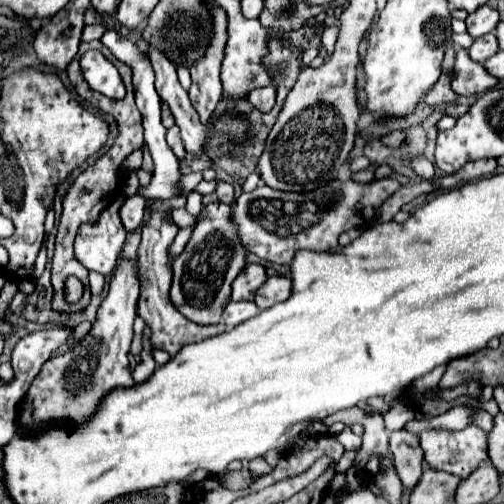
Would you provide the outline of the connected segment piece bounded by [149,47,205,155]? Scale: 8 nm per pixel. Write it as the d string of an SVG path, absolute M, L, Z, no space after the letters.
M149 49L149 59L155 71L155 89L163 103L171 109L175 117L175 125L181 129L181 139L187 151L199 155L205 147L205 127L199 121L199 115L195 107L191 105L187 91L181 87L177 79L175 65L167 61L163 53L157 53L157 49Z

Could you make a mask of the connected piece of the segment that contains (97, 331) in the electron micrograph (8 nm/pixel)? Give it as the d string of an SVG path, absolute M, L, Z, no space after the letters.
M121 261L113 273L109 295L99 307L97 321L89 335L67 353L49 359L35 377L27 399L19 407L19 429L29 433L49 423L77 425L97 409L97 403L109 389L133 385L129 369L129 345L133 339L133 321L137 317L137 269L133 261Z

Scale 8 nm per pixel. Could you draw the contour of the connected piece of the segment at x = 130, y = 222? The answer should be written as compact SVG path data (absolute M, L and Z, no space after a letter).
M141 195L129 197L125 201L125 205L121 207L121 221L123 221L125 229L131 233L137 227L141 227L143 221L145 221L145 213L147 213L147 201L145 201L145 197L141 197Z

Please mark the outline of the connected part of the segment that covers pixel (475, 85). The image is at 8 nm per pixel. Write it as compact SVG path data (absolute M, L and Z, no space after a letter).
M467 49L457 51L453 81L451 81L451 87L457 95L485 93L485 91L493 89L497 83L499 83L499 79L489 75L483 65L471 61L471 57L467 55Z

